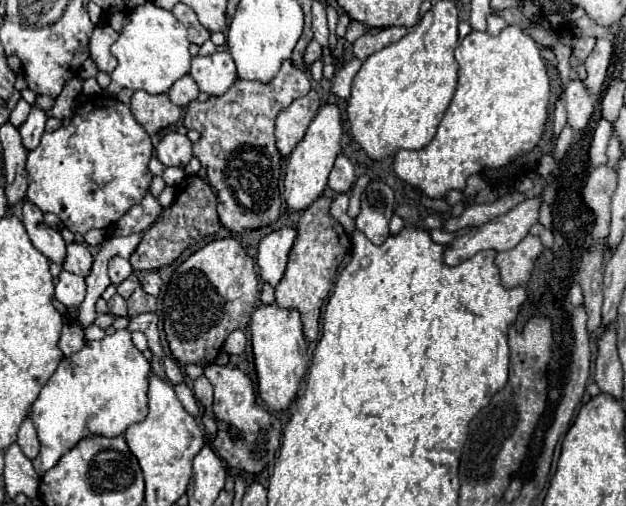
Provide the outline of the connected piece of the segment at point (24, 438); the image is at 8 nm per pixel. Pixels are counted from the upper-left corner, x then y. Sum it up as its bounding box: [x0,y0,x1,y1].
[16,416,40,459]

